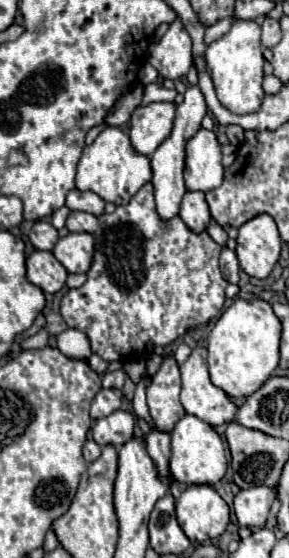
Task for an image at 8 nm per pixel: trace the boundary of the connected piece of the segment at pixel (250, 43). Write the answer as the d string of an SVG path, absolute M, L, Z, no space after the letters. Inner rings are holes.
M238 21L232 29L208 45L206 49L206 63L216 87L216 95L220 103L236 115L246 115L258 111L264 89L262 89L262 43L260 43L260 25L256 21Z

